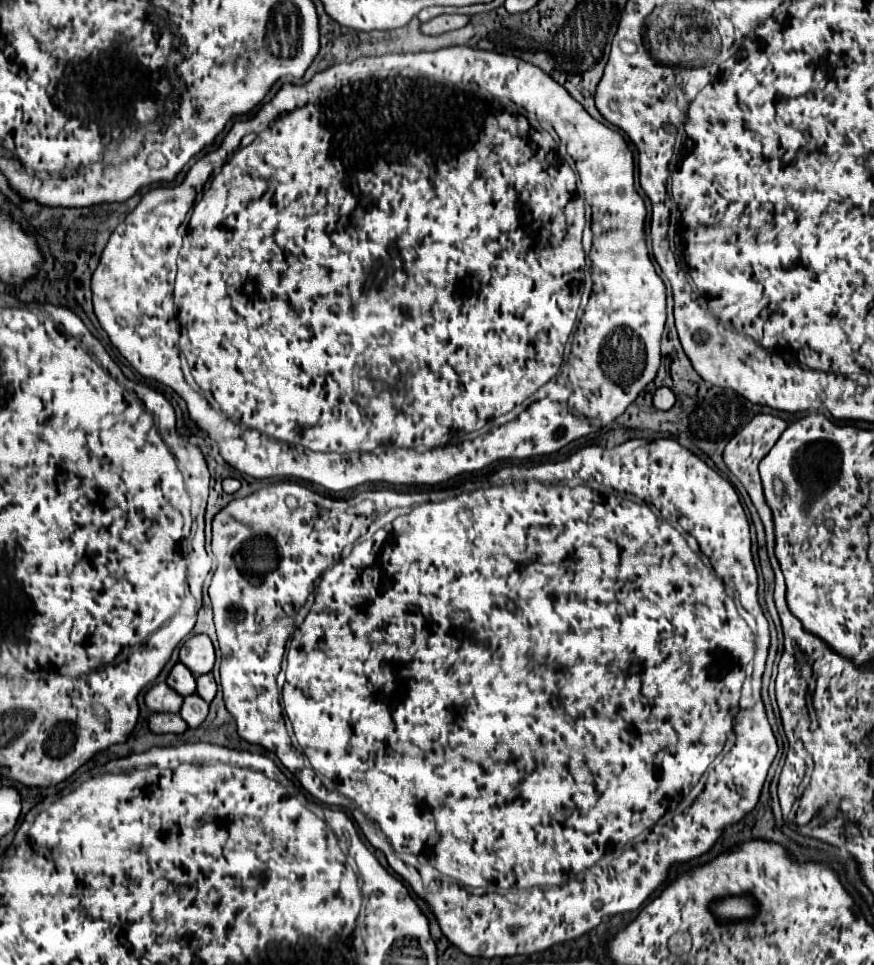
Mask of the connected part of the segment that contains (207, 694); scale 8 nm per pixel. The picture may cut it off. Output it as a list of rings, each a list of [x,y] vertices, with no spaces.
[[[211,672],[197,678],[197,694],[205,702],[211,702],[215,698],[215,692],[217,692],[217,686],[215,686],[215,680],[213,680],[213,674]]]

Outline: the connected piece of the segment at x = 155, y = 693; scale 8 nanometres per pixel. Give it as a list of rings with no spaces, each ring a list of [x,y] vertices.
[[[165,682],[161,684],[153,684],[147,694],[145,694],[145,704],[151,712],[179,712],[181,704],[183,704],[183,696],[175,694],[173,690],[169,690],[169,686]]]

